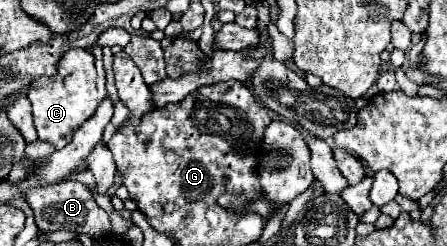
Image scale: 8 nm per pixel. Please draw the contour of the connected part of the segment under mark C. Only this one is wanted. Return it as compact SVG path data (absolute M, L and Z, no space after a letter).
M67 50L57 62L57 74L51 78L37 78L27 88L27 98L33 106L33 118L37 136L41 140L51 142L57 150L71 142L73 132L95 112L97 88L95 88L97 72L93 64L93 56L87 50Z

